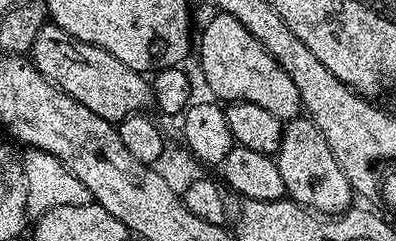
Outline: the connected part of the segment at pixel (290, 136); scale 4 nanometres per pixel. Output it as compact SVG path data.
M308 117L290 119L282 126L281 144L275 156L279 165L279 174L283 176L283 185L288 198L300 207L306 207L318 215L332 217L342 215L354 206L355 192L347 181L331 145L327 145L323 133Z

